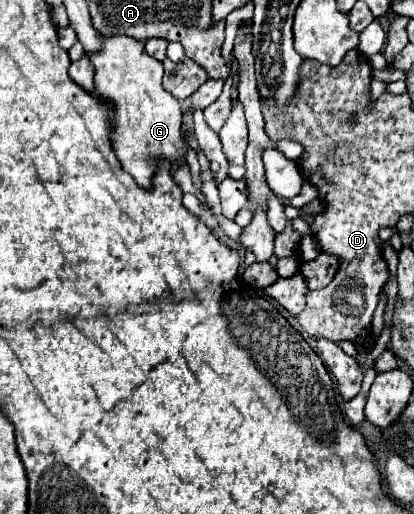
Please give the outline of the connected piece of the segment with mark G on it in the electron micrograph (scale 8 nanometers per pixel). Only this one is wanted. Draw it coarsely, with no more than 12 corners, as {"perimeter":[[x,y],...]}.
{"perimeter":[[145,41],[85,55],[115,105],[113,149],[141,187],[185,161],[181,105]]}

